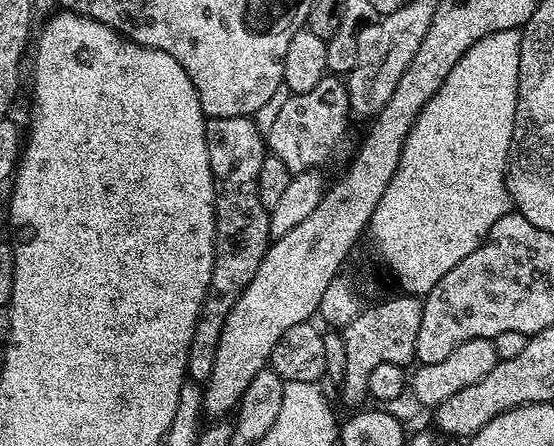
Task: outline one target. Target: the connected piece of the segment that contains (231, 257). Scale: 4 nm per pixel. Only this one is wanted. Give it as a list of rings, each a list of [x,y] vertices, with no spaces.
[[[241,117],[208,118],[205,122],[205,149],[209,149],[209,169],[215,182],[215,256],[213,257],[213,273],[211,287],[203,302],[203,311],[199,315],[197,325],[193,329],[193,341],[189,345],[187,358],[187,374],[194,382],[202,385],[207,382],[211,372],[211,362],[215,356],[215,346],[221,337],[221,329],[225,329],[225,317],[233,305],[237,305],[237,297],[245,293],[245,285],[253,281],[253,273],[261,266],[267,248],[271,246],[271,212],[261,201],[258,189],[258,178],[261,177],[261,161],[268,154],[264,132],[259,131],[254,118]]]

